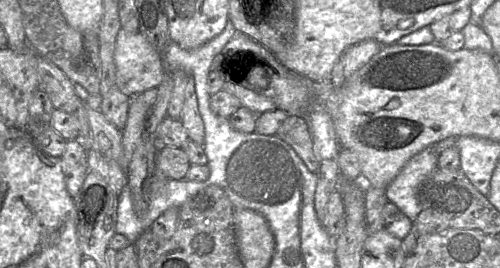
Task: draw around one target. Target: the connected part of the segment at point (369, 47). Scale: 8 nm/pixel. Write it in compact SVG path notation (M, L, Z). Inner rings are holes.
M365 39L348 47L335 64L330 79L336 90L340 90L346 80L363 67L382 48L375 39Z

